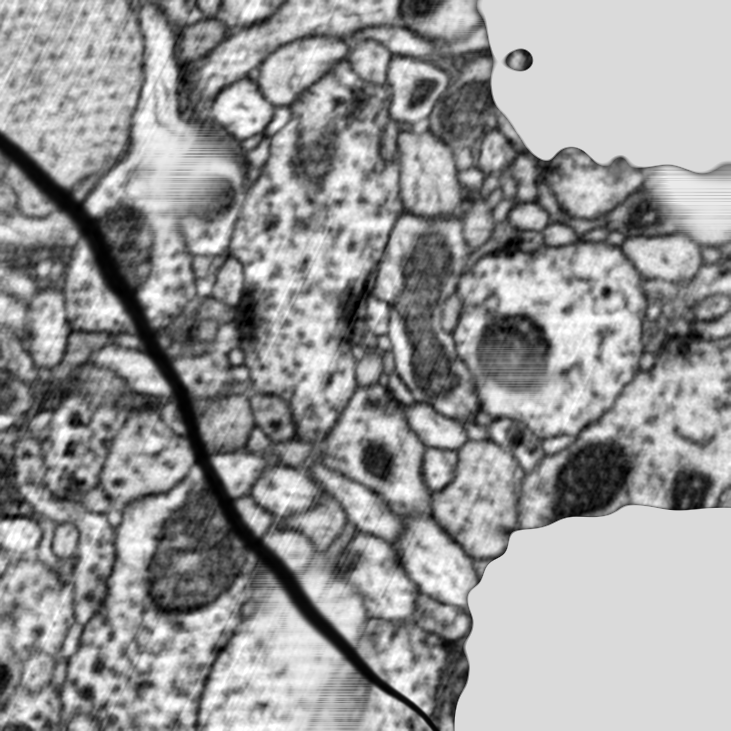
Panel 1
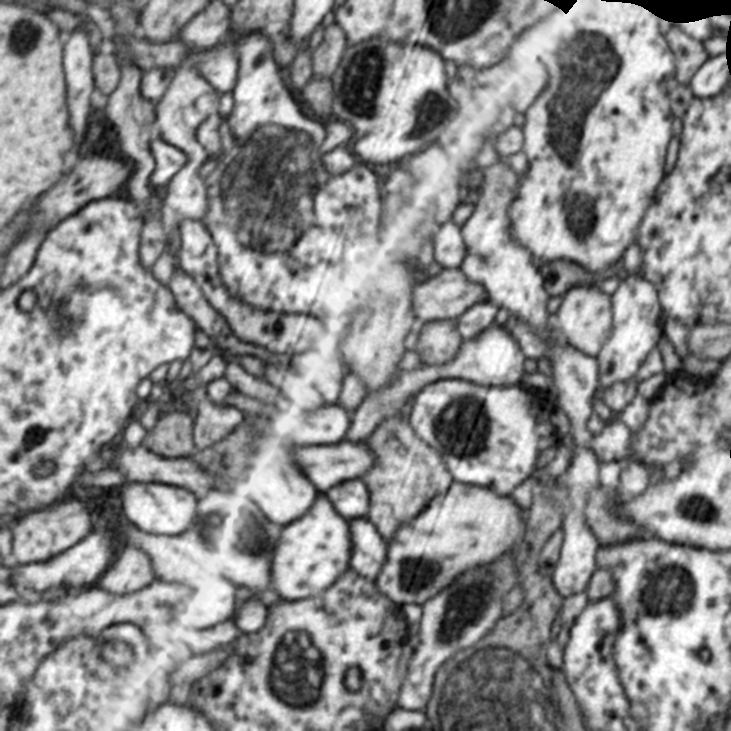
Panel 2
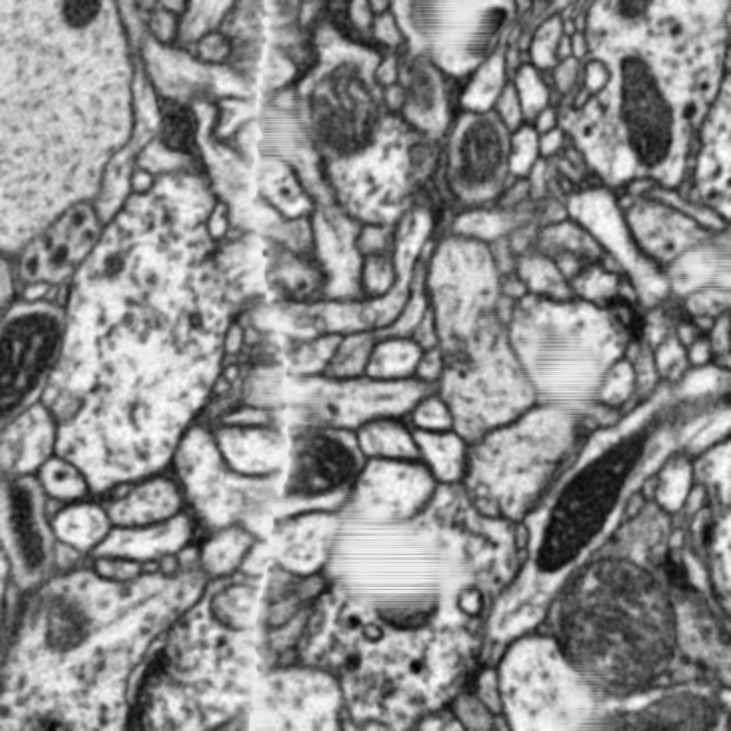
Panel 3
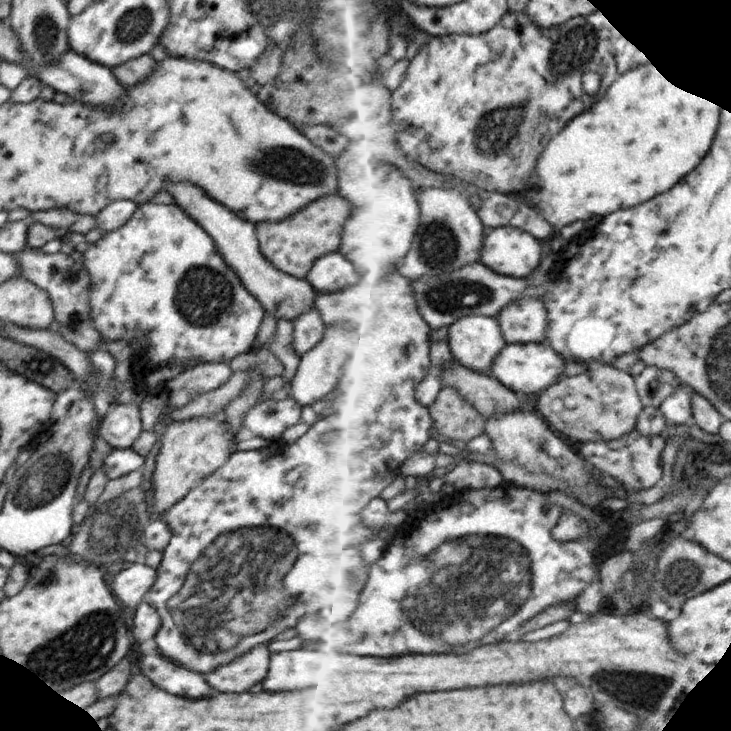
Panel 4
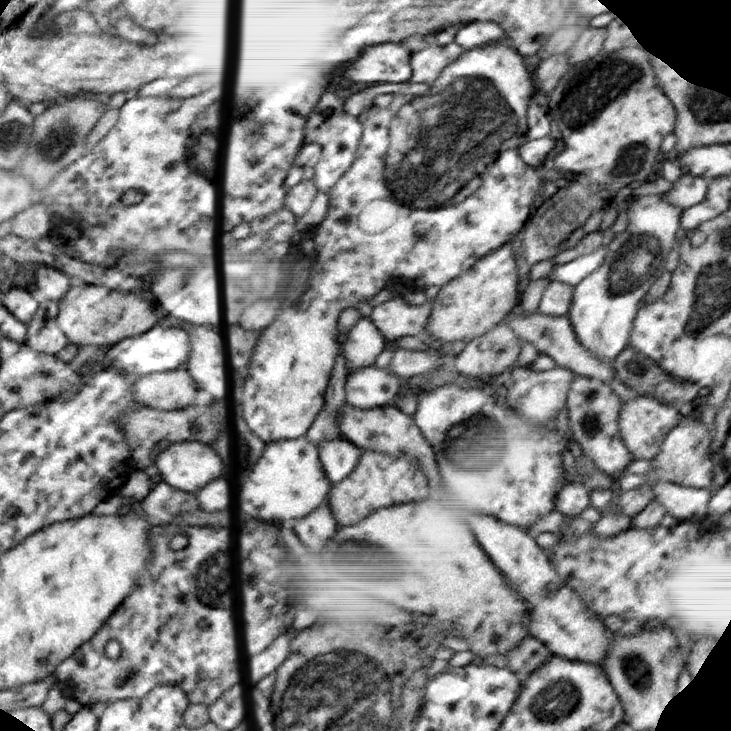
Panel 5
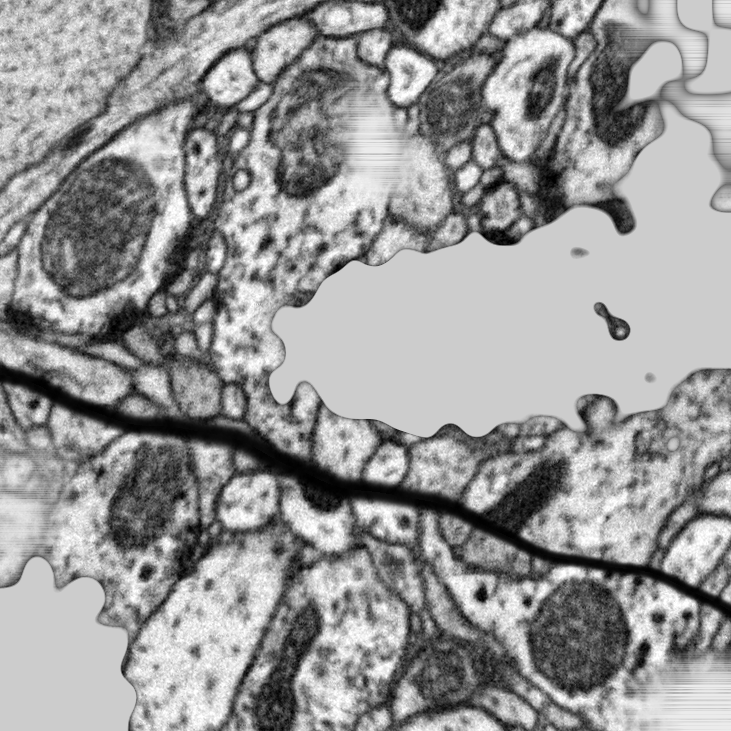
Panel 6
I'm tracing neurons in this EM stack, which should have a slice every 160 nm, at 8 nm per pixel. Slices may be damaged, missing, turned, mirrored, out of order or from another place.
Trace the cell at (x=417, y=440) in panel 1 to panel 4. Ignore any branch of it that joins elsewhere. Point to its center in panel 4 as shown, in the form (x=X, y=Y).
(x=313, y=378)

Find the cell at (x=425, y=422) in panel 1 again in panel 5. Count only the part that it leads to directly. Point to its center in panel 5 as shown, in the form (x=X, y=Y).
(x=375, y=388)

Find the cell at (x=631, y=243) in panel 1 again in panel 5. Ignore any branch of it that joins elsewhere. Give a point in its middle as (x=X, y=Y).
(x=644, y=423)

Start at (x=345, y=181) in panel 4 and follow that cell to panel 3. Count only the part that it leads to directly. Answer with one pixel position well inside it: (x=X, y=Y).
(x=448, y=454)

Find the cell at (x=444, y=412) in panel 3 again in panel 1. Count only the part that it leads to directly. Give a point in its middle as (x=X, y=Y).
(x=440, y=465)

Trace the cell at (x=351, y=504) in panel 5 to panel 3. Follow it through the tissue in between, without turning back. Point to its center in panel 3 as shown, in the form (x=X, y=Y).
(x=486, y=386)

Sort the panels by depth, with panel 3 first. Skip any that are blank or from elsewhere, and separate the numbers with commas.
3, 2, 5, 4, 6, 1

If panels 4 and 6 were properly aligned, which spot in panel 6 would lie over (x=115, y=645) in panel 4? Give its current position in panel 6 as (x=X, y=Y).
(x=389, y=15)

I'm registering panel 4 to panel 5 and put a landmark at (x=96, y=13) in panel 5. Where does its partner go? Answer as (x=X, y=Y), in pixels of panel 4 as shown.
(x=605, y=706)

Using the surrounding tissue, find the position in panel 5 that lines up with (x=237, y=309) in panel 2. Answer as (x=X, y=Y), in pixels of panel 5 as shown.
(x=349, y=227)

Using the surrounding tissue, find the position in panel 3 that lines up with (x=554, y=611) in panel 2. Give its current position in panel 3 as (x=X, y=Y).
(x=662, y=513)

